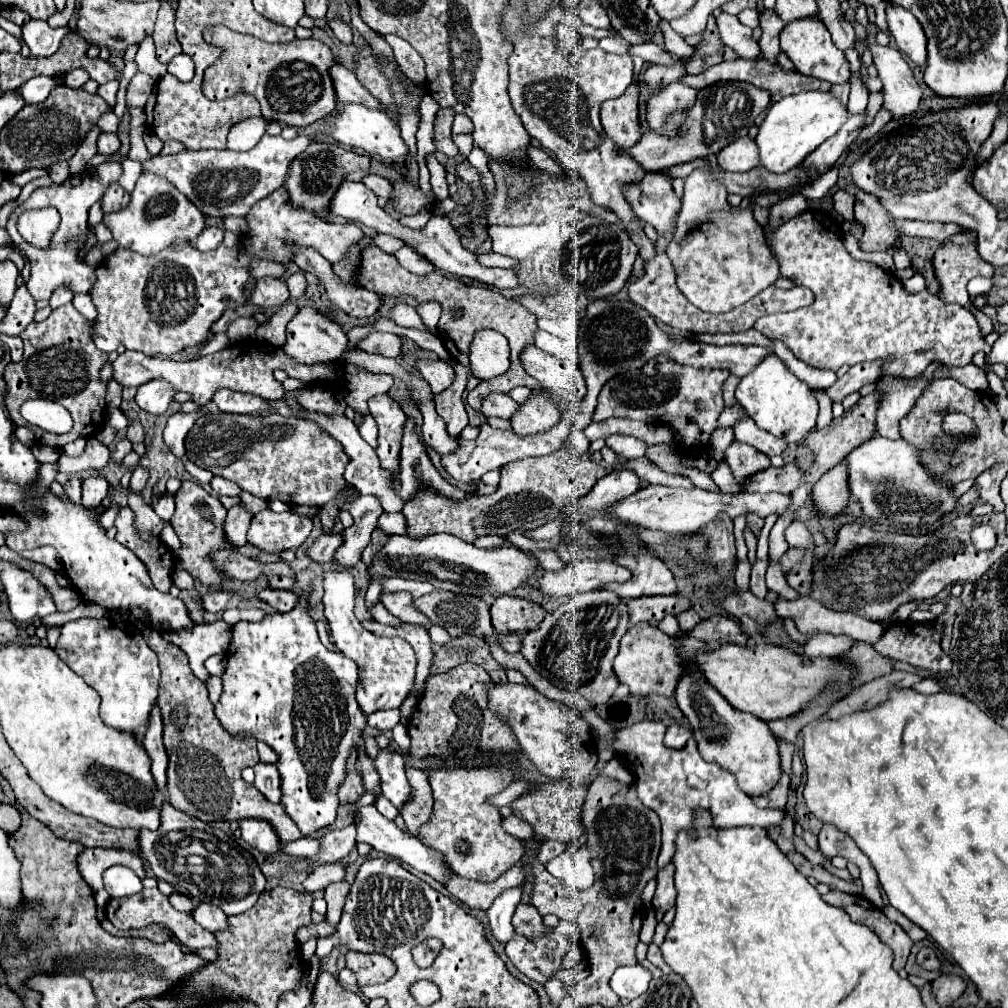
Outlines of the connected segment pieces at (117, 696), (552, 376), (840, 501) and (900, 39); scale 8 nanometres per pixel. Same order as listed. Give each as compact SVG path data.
M80 618L60 626L60 640L54 650L100 694L100 716L108 726L124 732L140 732L146 728L150 710L158 698L160 668L154 652L132 624L110 618Z
M526 348L522 352L522 364L530 376L534 376L542 388L562 394L570 402L582 402L586 396L586 382L580 368L566 366L562 360L540 348Z
M846 462L830 468L810 492L810 504L818 508L818 518L834 518L848 508L850 488L846 484Z
M886 4L886 22L888 34L896 40L900 52L908 54L916 64L926 64L926 36L920 22L902 6Z

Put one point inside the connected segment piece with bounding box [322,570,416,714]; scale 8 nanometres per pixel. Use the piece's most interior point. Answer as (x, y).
(387, 666)

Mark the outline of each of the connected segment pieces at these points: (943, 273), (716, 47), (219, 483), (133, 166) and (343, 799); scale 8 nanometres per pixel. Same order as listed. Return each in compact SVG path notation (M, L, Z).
M956 234L950 240L946 240L936 250L934 268L936 268L936 278L940 280L940 286L942 286L942 292L938 294L940 300L944 300L948 304L960 304L968 310L972 310L970 308L970 296L968 296L968 290L966 290L966 284L970 282L970 278L974 278L974 276L992 278L992 274L994 274L994 268L978 256L976 236L970 236L970 234Z
M710 16L702 40L706 42L706 46L694 50L694 56L688 60L688 72L690 74L704 72L706 68L710 68L714 64L720 64L724 60L722 58L724 44L722 44L722 40L718 36L718 28L716 28L716 18L714 16Z
M212 478L210 480L210 486L212 486L212 490L216 492L216 494L220 494L220 496L240 496L240 486L238 484L234 484L234 482L230 482L230 480L226 480L226 478Z
M126 158L126 160L122 162L122 176L120 176L118 184L120 184L126 192L132 192L132 190L134 190L134 184L136 184L136 180L138 180L140 174L142 174L142 164L136 162L136 160Z
M350 756L350 764L346 764L346 780L338 786L338 802L342 804L354 804L362 796L362 778L354 768L356 756Z

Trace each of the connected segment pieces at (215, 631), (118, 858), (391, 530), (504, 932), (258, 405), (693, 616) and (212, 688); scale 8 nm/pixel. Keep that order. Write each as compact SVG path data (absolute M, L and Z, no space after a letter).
M216 620L214 624L198 624L190 630L182 630L182 632L170 632L164 634L164 638L168 638L170 642L174 642L176 646L184 648L188 660L190 660L190 668L192 672L206 682L210 678L208 670L204 668L204 660L208 656L226 652L228 644L230 644L230 624L226 624L224 620Z
M86 848L78 854L78 868L82 878L90 884L93 892L104 888L102 872L114 864L122 864L128 866L130 870L134 870L140 878L146 878L146 870L144 870L144 862L140 856L130 854L126 850L108 850L108 848Z
M382 514L378 520L378 526L386 530L386 534L406 534L408 532L408 520L404 514Z
M516 886L516 888L508 888L506 892L502 892L494 904L488 908L488 928L490 928L490 934L492 938L496 938L498 942L506 944L512 936L514 936L514 928L510 924L514 912L516 912L516 906L520 904L522 900L522 886Z
M220 388L214 396L212 402L222 410L222 412L234 412L234 414L256 414L262 412L262 416L268 416L268 404L264 398L254 396L254 394L244 394L244 392L234 392L228 388Z
M686 610L686 612L682 612L682 614L678 614L678 624L680 624L680 628L684 630L684 632L690 632L696 624L700 624L702 622L702 618L694 612L694 610Z
M212 676L212 678L206 682L206 686L208 686L208 692L210 692L210 702L216 704L218 698L220 698L220 694L222 694L222 680L216 678L216 676Z

